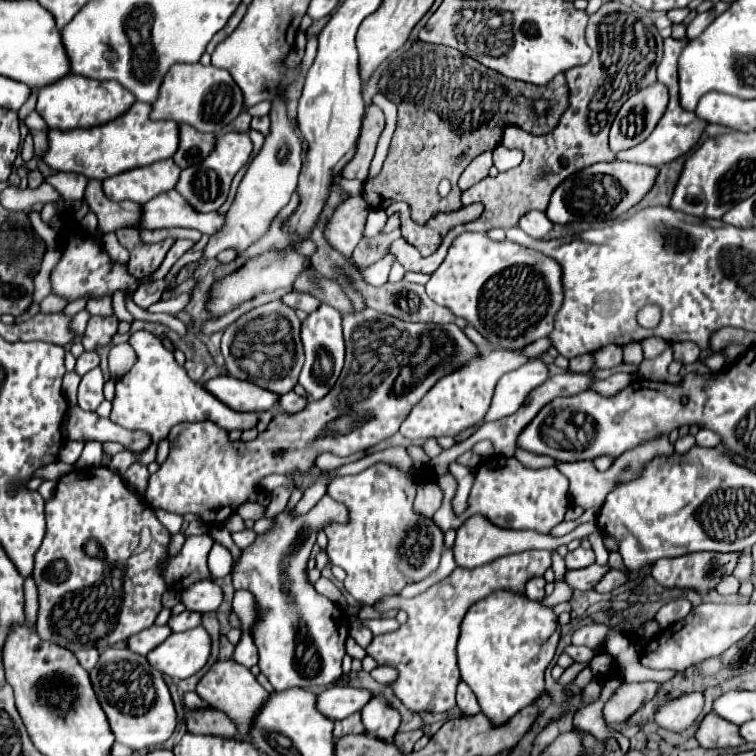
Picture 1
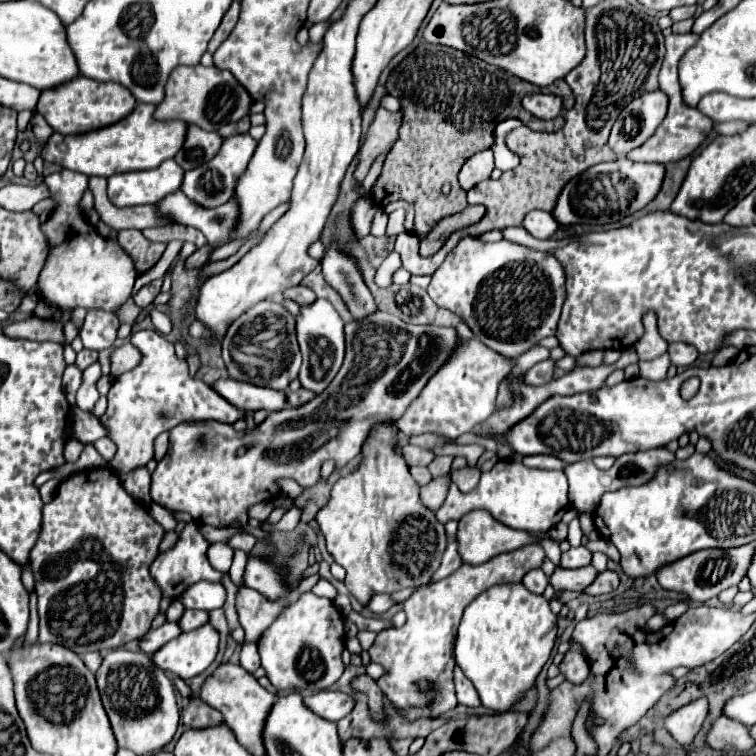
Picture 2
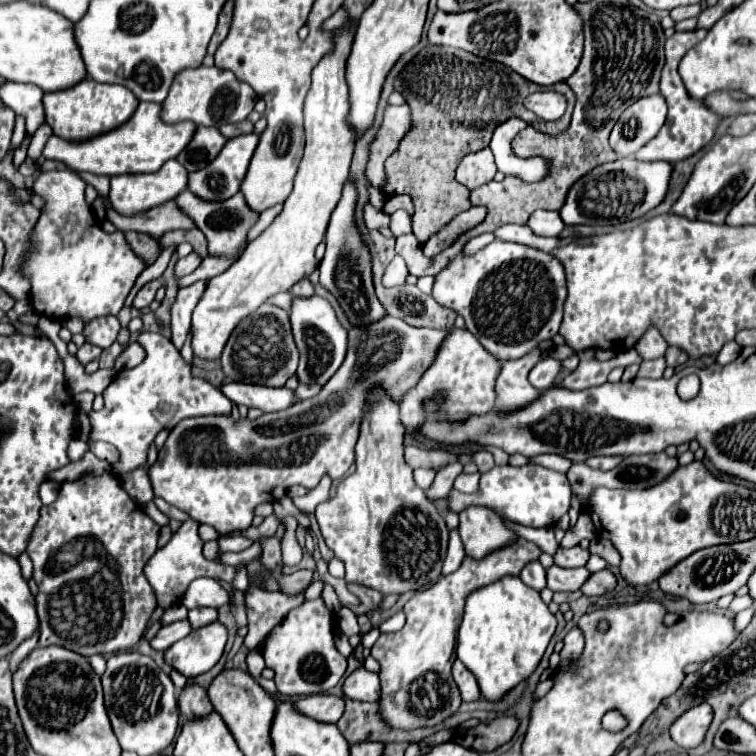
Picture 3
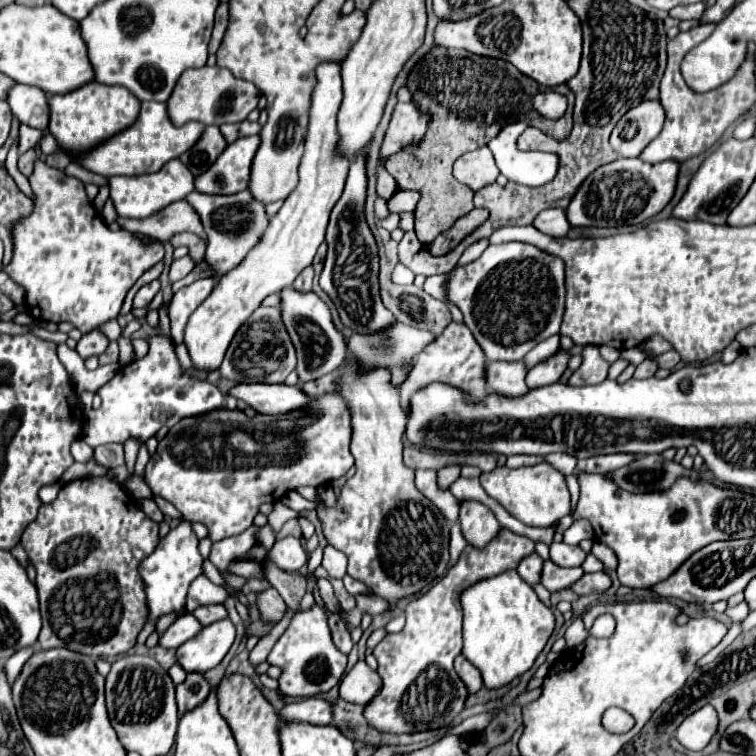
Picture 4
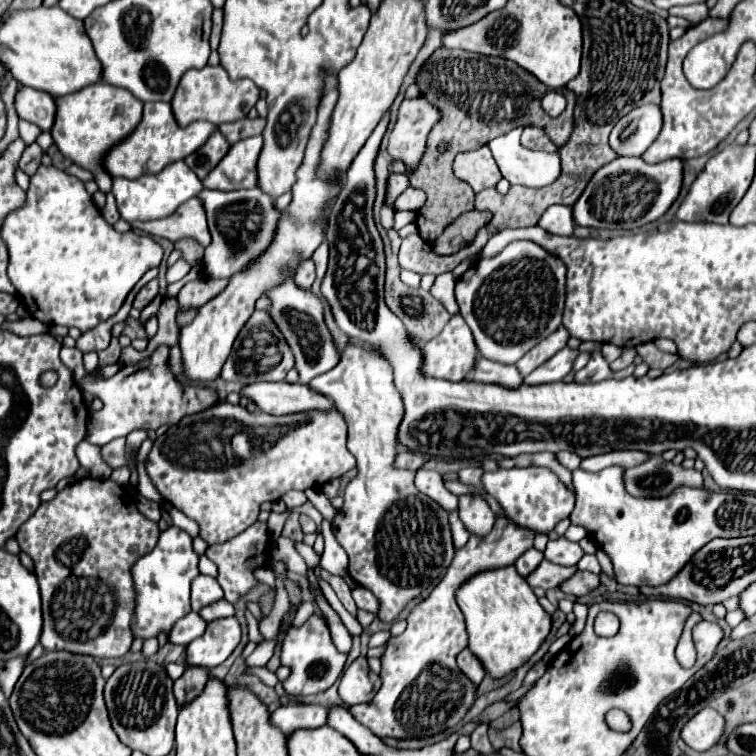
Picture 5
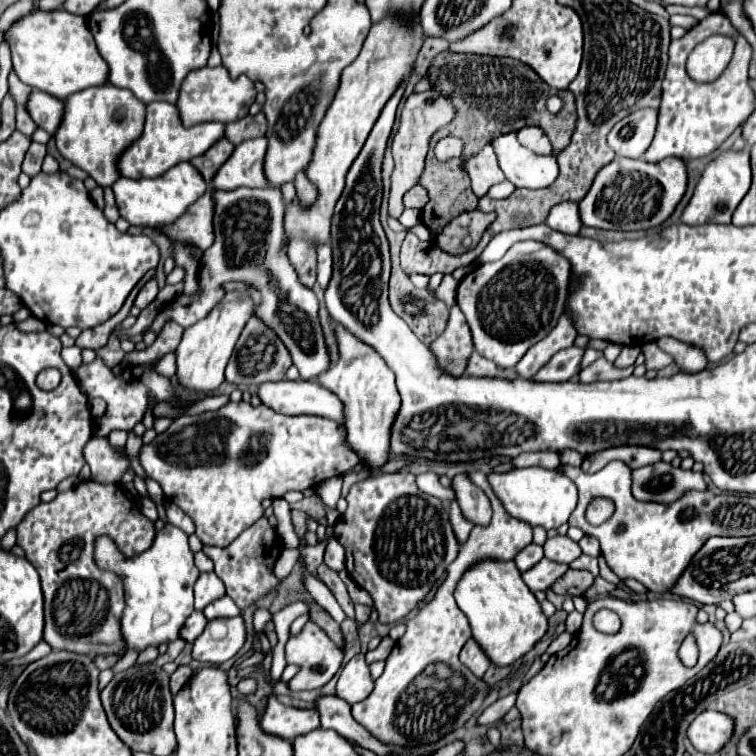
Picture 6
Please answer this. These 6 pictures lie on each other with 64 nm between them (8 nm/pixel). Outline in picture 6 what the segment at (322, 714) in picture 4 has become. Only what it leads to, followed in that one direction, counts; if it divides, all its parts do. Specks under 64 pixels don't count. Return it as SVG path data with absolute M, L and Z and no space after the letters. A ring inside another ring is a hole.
M272 698L268 702L268 710L264 712L260 724L268 734L282 736L284 740L294 740L300 734L316 730L320 726L320 714L316 712L316 708L300 710L284 706L276 698Z

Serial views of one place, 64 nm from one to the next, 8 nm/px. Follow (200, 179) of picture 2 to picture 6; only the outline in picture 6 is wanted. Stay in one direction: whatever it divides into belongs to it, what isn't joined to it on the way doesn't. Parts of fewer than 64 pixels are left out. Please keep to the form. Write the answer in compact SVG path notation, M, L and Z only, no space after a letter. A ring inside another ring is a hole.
M252 138L240 142L232 156L220 166L216 178L210 180L210 186L216 190L234 190L240 186L248 188L264 188L268 180L264 176L262 164L266 154L268 140L266 138Z

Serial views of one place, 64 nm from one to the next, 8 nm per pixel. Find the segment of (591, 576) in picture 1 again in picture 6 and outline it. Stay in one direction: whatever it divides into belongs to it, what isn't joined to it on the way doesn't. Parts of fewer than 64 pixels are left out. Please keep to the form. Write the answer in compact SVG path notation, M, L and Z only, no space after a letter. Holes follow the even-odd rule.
M542 558L532 570L524 572L522 578L526 582L526 586L536 592L536 590L548 590L560 576L566 574L570 566L564 566L564 564L558 564L558 562L552 562L548 558Z

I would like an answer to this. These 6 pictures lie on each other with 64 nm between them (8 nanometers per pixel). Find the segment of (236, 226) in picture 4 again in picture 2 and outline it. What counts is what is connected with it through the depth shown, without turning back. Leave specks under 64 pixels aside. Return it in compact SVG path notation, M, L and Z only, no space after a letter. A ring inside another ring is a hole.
M176 190L176 194L164 196L164 200L156 204L156 208L160 208L164 216L172 216L172 220L176 220L178 224L188 224L198 228L212 246L226 244L230 240L232 228L238 222L238 208L234 198L224 206L206 210L194 204L190 198L186 198L180 190Z

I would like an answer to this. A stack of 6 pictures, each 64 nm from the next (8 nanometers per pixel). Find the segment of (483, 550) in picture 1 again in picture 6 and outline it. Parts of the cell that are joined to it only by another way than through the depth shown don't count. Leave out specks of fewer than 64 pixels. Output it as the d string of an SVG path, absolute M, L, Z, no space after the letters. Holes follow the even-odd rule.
M466 474L454 476L452 484L454 484L456 500L458 500L458 506L462 508L464 518L474 526L488 526L492 518L492 508L486 494L480 488L476 488Z

